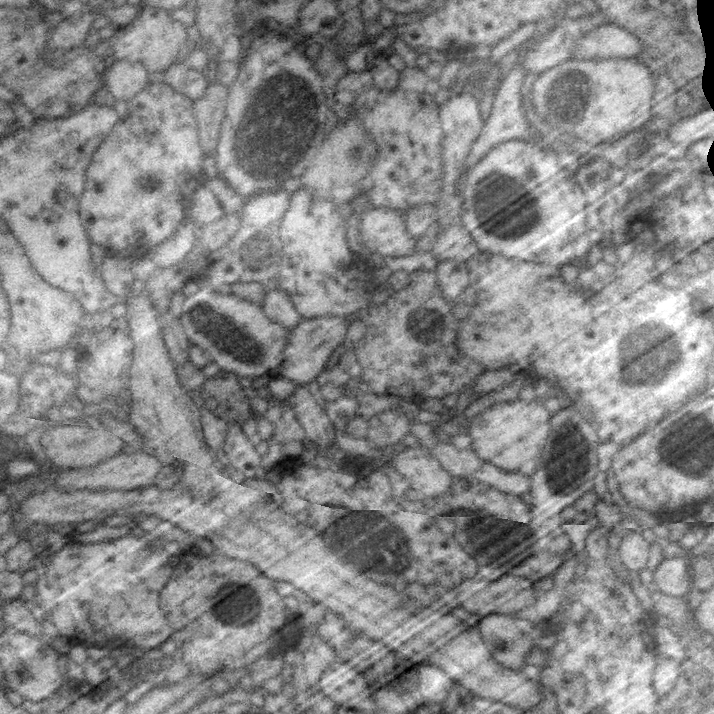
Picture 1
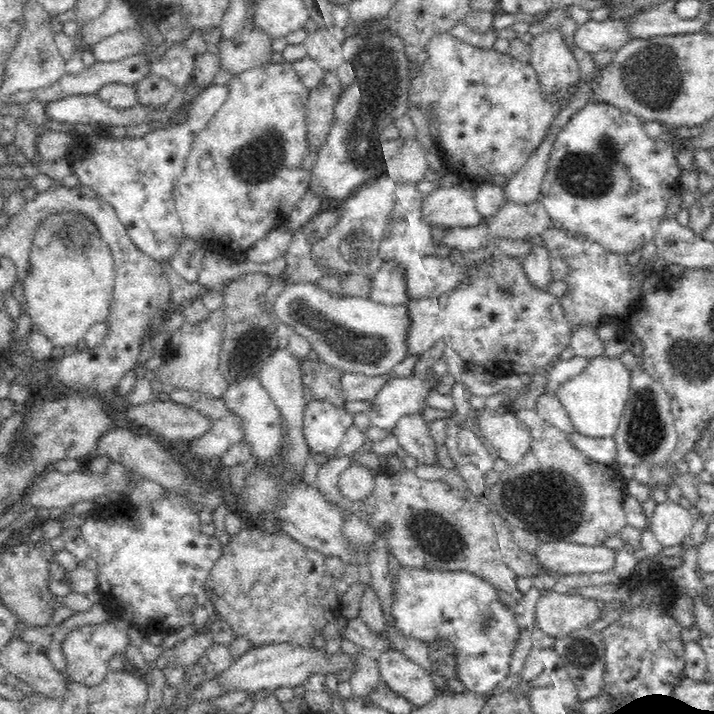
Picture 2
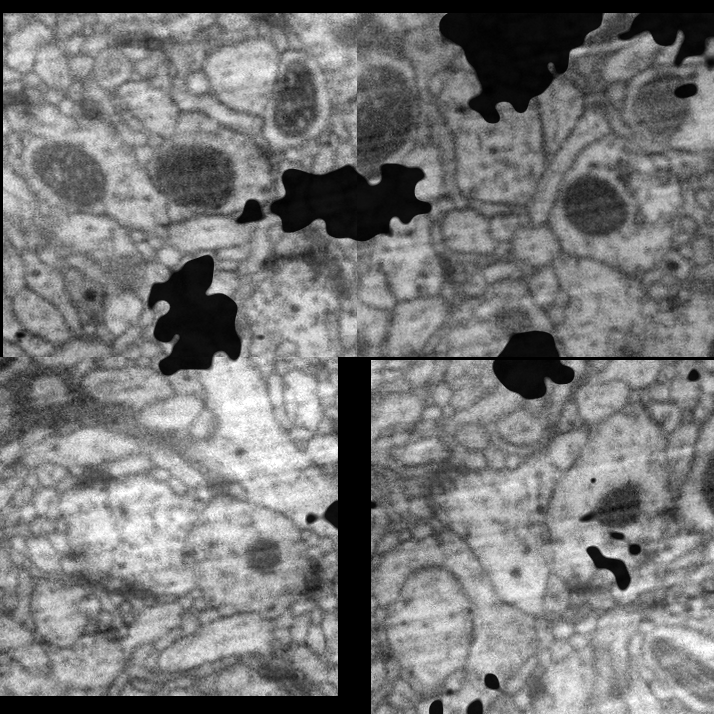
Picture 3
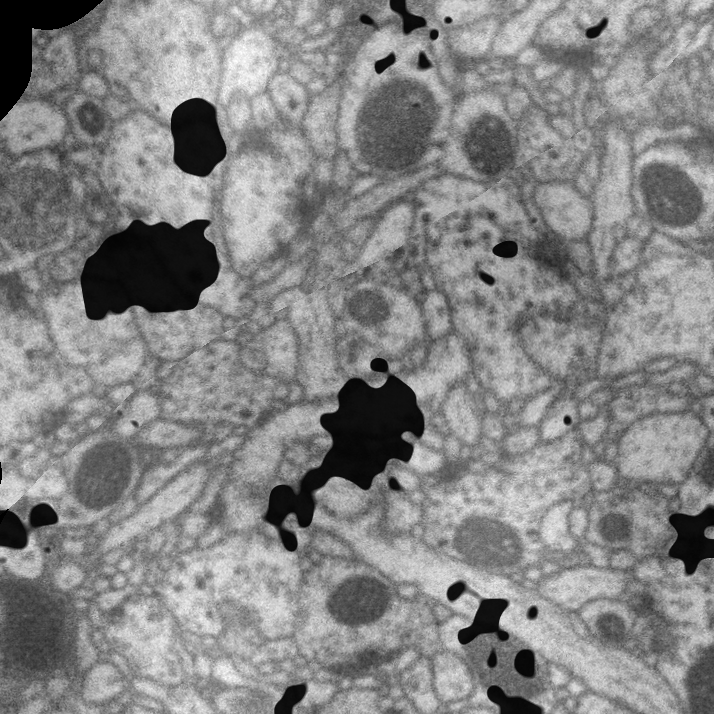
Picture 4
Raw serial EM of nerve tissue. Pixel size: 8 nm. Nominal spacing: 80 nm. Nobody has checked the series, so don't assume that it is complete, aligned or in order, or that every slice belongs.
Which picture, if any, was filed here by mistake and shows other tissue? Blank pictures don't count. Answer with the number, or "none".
none

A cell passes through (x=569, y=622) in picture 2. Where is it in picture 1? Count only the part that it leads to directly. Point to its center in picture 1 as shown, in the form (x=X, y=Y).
(x=508, y=646)

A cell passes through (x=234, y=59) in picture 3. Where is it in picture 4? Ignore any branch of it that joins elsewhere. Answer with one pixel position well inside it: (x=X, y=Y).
(x=659, y=449)

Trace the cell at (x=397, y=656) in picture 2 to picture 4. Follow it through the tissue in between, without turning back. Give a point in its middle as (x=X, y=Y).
(x=452, y=682)

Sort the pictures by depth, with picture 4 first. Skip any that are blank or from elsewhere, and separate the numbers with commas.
4, 1, 3, 2

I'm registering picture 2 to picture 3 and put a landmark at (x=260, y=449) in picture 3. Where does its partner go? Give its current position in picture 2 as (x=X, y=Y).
(x=287, y=485)

